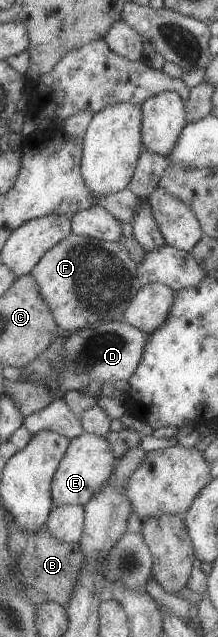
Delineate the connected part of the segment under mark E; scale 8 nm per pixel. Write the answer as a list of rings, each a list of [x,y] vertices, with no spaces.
[[[84,432],[79,437],[70,439],[66,453],[58,463],[56,472],[50,481],[53,506],[69,504],[83,507],[110,479],[114,471],[114,463],[114,455],[104,436]]]

